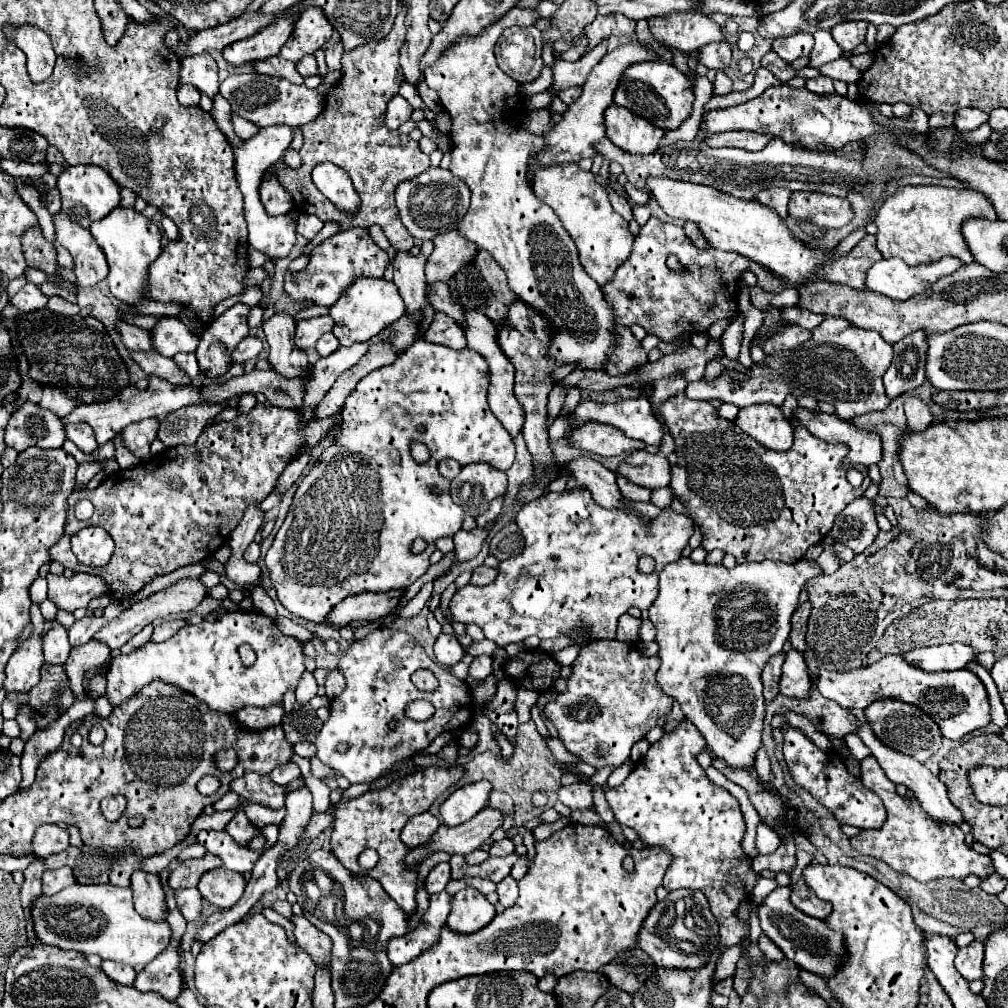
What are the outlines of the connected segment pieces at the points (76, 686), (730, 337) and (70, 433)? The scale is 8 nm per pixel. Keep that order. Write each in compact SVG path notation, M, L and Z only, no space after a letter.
M87 643L81 647L73 647L69 661L65 663L65 671L69 677L70 687L76 696L76 699L83 700L87 697L85 690L81 685L85 671L87 669L97 669L101 663L109 659L109 651L103 651L101 643Z
M739 313L722 335L722 343L725 345L725 355L731 359L737 359L739 347L741 347L743 326L745 317Z
M65 423L65 435L69 441L73 441L83 453L97 451L93 429L87 423Z

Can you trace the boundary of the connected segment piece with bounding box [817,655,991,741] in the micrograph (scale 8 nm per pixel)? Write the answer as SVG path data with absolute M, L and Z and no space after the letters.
M887 655L873 665L847 671L847 673L821 669L817 687L825 699L831 699L851 711L865 711L873 701L881 701L881 699L897 699L921 707L927 715L931 715L931 719L935 719L935 723L939 723L941 735L955 741L991 723L987 689L975 673L971 673L969 669L929 673L903 661L903 655Z

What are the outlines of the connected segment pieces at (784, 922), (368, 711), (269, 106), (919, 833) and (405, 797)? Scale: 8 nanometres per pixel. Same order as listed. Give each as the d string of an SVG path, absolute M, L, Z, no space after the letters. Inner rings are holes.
M777 887L761 905L759 905L759 919L763 933L783 951L783 955L795 961L801 969L811 971L827 979L827 975L835 975L839 971L839 963L847 957L847 949L843 949L843 935L839 931L831 931L825 921L803 915L791 901L789 901L789 887Z
M381 627L369 633L359 643L353 643L345 657L339 657L339 673L345 677L345 691L331 701L329 719L323 723L317 735L317 757L337 773L349 779L349 783L371 783L395 769L395 763L427 749L433 739L445 731L455 731L467 725L475 713L475 703L465 681L455 679L445 667L427 657L423 647L409 633ZM417 669L429 669L439 681L439 689L427 693L419 691L411 683L411 673ZM413 699L429 699L435 705L435 717L429 721L411 721L403 709ZM397 721L397 727L389 731L389 723ZM337 743L349 743L347 753L337 753Z
M259 73L231 75L221 83L219 93L231 103L233 113L255 123L257 127L269 127L269 125L301 127L313 121L323 111L323 97L319 95L317 89L309 89L305 85L293 85L287 79L267 77Z
M867 757L861 761L861 781L867 789L875 791L880 797L885 809L887 809L887 819L881 829L871 829L871 831L861 831L857 837L851 839L851 845L855 851L877 857L885 861L889 867L893 867L899 873L905 873L913 879L919 879L921 883L927 883L931 879L939 877L955 877L955 879L965 879L967 875L975 873L977 877L985 879L991 875L993 863L991 857L975 853L971 847L965 843L965 833L959 827L951 825L935 825L931 819L925 815L921 805L913 801L905 801L903 797L897 795L895 783L891 783L877 763L875 757Z
M427 767L417 771L415 775L405 777L403 781L395 781L393 785L381 789L381 791L367 791L365 795L357 799L349 799L345 803L339 803L335 809L335 827L331 833L331 851L337 855L337 859L357 875L369 875L377 879L383 889L397 901L397 905L411 913L415 909L415 887L417 887L417 871L407 869L403 863L403 857L407 855L409 847L401 843L399 833L409 817L425 813L429 805L445 793L451 785L455 785L463 775L463 767ZM365 849L375 849L379 853L379 863L373 869L361 869L357 863L357 857Z

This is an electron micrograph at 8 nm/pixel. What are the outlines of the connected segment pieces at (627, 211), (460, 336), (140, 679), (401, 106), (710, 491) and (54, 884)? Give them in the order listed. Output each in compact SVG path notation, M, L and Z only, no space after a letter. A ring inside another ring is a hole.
M609 191L609 201L611 201L613 209L615 209L619 215L623 215L623 219L627 219L627 221L633 219L633 207L629 205L627 199L619 197L615 191Z
M435 313L423 339L429 343L439 343L439 345L451 347L451 349L463 349L465 347L465 333L459 331L457 323L445 313Z
M231 611L209 623L185 625L177 635L163 643L147 643L139 651L119 655L107 671L107 697L113 705L131 699L153 679L181 687L205 701L211 709L235 713L241 707L269 707L281 703L287 689L295 689L305 671L299 641L283 635L277 625L255 611ZM249 643L257 655L253 665L243 665L237 647Z
M395 95L389 105L387 105L387 113L385 113L385 123L389 129L399 129L401 123L409 121L413 113L413 107L409 105L407 99L403 99L401 95Z
M679 393L667 399L659 407L659 413L675 441L675 453L679 455L679 461L675 463L675 467L671 467L671 493L689 509L693 521L699 525L703 535L703 549L721 549L723 553L733 555L737 563L765 559L783 563L801 561L807 549L823 541L831 531L835 515L841 513L853 499L861 497L871 485L867 467L855 465L855 469L859 469L865 479L861 487L851 487L845 477L845 457L849 453L849 447L843 443L831 445L815 439L815 435L811 435L803 426L794 431L793 447L787 453L777 453L759 445L733 421L723 419L709 401L693 401L687 399L687 395Z
M59 867L59 869L43 873L43 893L45 895L55 895L57 891L61 891L69 885L75 885L75 883L77 881L69 867Z

